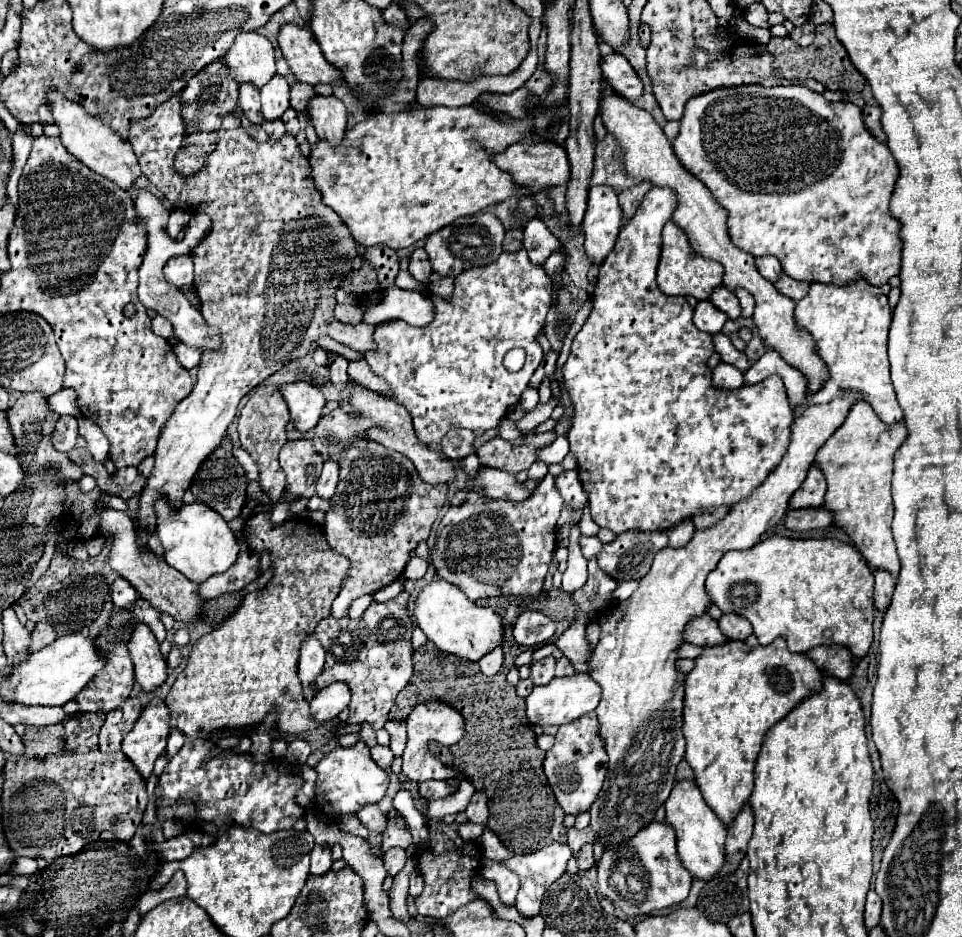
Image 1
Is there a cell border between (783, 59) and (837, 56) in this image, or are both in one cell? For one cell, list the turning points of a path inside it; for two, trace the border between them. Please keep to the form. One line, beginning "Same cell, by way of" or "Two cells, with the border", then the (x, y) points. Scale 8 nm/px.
Same cell, by way of (810, 55)

